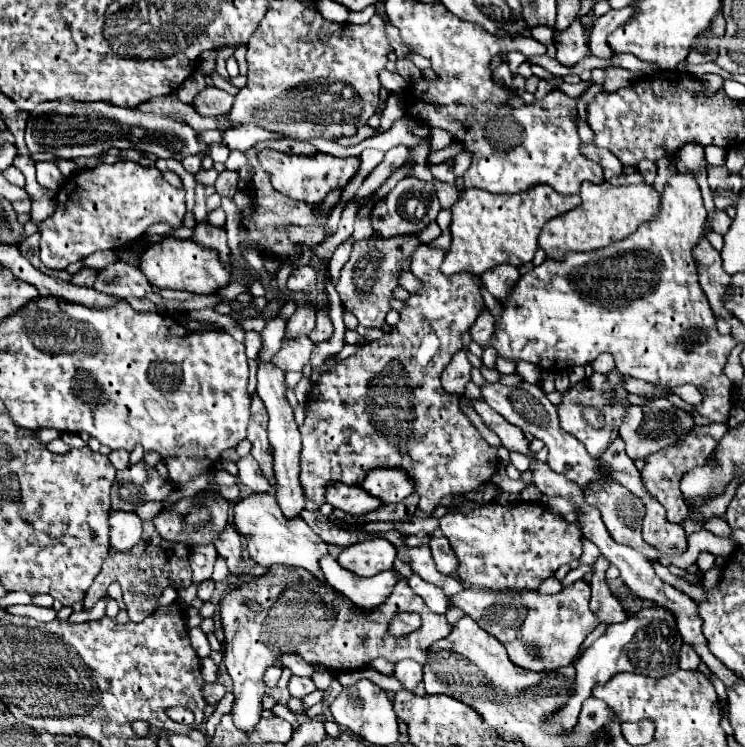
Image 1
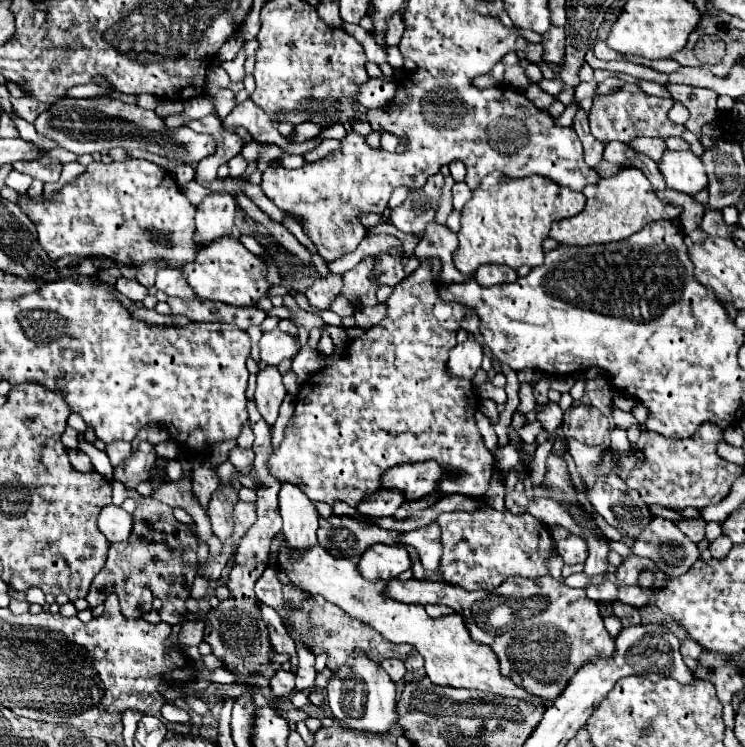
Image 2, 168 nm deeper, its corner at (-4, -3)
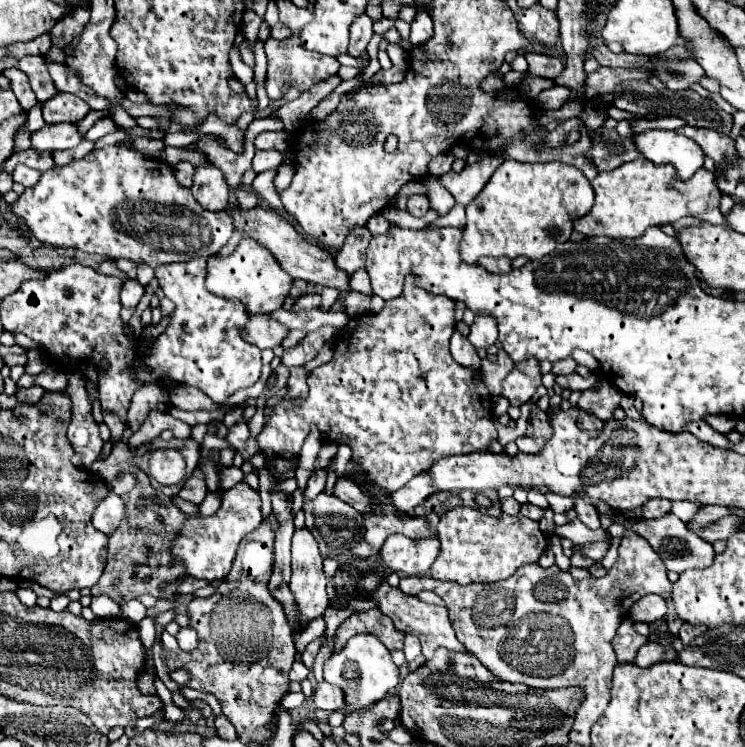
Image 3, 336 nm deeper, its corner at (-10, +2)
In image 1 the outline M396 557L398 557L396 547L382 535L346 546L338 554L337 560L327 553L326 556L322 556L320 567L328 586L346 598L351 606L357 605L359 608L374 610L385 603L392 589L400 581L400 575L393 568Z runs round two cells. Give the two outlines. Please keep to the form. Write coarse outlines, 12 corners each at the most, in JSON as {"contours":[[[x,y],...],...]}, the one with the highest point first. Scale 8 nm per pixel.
{"contours":[[[382,535],[346,546],[337,563],[369,577],[394,570],[396,547]],[[328,553],[320,567],[328,586],[351,606],[374,610],[400,581],[395,570],[359,577]]]}

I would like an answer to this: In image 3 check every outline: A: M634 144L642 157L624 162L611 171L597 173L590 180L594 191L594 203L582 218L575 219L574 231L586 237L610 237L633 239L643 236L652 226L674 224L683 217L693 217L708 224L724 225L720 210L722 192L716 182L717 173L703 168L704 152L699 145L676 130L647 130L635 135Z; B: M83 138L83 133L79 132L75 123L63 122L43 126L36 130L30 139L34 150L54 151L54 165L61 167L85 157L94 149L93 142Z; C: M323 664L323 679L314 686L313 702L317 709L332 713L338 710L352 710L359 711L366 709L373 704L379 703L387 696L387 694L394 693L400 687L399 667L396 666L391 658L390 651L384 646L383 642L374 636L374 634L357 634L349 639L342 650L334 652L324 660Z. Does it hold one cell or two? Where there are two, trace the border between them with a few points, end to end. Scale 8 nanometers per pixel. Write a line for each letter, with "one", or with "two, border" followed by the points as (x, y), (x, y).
A: two, border (642, 157), (655, 164), (670, 163), (680, 179), (688, 178), (702, 167)
B: two, border (83, 140), (73, 147), (54, 151)
C: two, border (323, 681), (335, 684), (342, 690), (346, 707)

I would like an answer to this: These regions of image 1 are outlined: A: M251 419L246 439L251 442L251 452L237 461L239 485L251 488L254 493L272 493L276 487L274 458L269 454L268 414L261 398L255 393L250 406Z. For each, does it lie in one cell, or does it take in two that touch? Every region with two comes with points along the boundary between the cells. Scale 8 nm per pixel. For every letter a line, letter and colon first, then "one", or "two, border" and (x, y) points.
A: two, border (250, 453), (260, 471), (273, 489)

